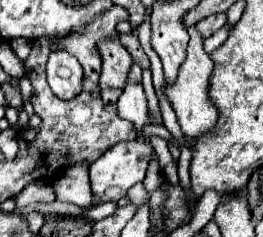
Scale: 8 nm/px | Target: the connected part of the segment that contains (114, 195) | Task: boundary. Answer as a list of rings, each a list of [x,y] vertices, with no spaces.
[[[120,142],[108,152],[104,152],[92,166],[90,166],[90,186],[92,186],[92,202],[94,206],[104,204],[104,202],[118,202],[126,192],[136,184],[142,182],[146,176],[146,168],[150,162],[154,148],[150,142]]]

